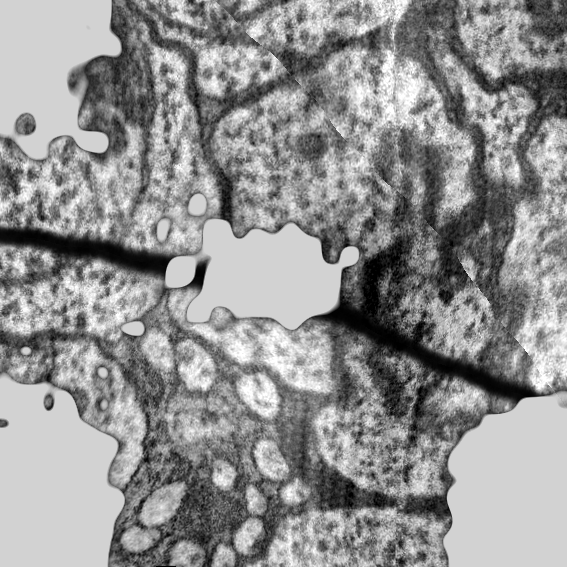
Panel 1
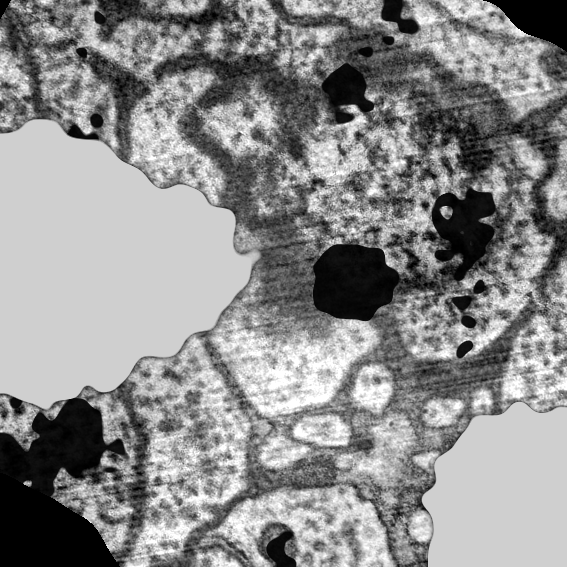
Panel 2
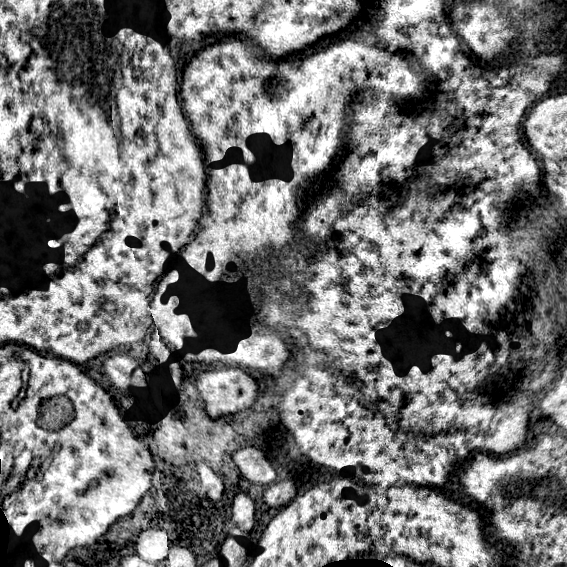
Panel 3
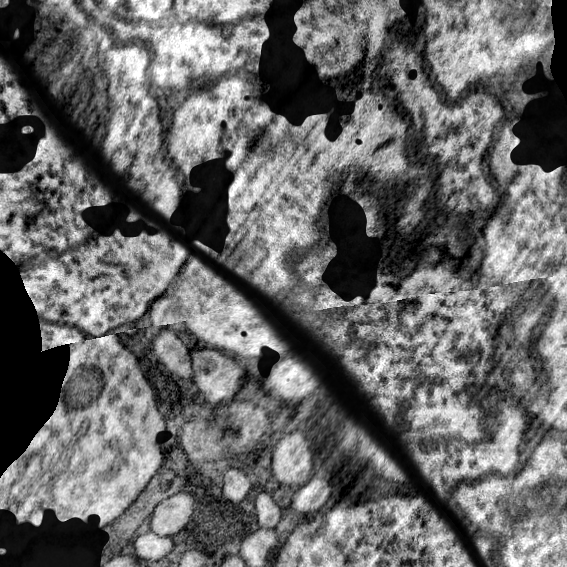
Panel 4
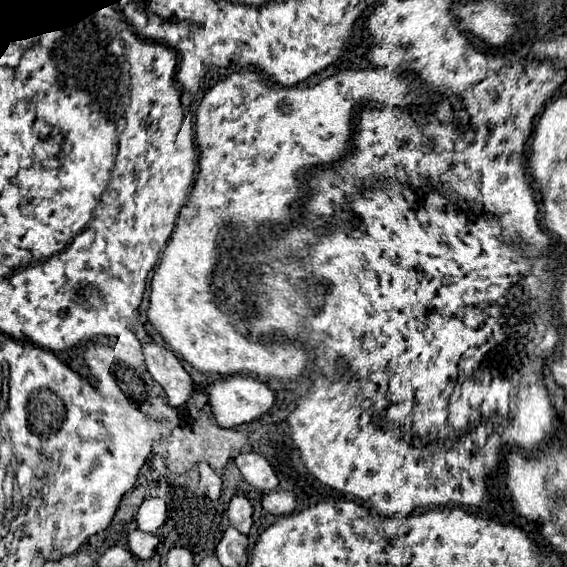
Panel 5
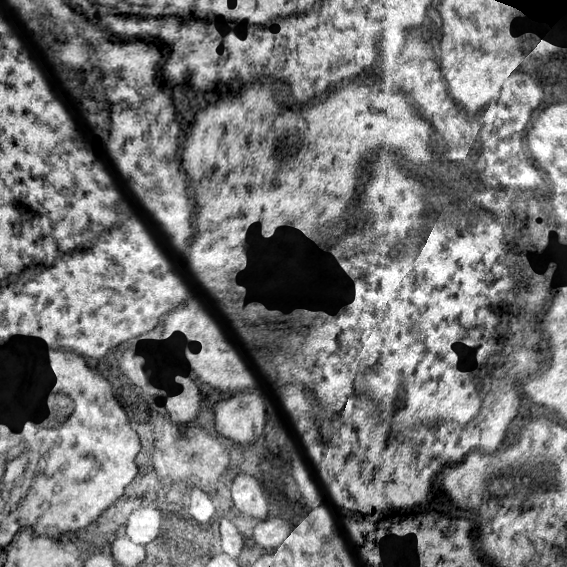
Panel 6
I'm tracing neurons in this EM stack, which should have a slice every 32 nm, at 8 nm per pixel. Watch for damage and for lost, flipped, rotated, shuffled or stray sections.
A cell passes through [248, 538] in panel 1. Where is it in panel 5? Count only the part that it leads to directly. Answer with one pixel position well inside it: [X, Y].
[233, 549]

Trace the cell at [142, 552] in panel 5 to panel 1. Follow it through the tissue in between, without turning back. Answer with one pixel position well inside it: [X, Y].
[138, 541]

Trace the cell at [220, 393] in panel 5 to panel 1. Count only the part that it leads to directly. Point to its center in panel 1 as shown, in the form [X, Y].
[259, 393]

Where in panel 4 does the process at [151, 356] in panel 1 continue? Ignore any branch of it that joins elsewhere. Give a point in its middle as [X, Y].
[171, 351]

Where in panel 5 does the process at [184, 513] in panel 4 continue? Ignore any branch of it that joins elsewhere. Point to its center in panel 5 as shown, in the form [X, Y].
[151, 516]

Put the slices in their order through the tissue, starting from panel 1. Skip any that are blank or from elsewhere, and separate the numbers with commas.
1, 4, 6, 2, 3, 5

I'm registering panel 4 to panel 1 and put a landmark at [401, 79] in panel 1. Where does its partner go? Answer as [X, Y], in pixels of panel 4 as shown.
[366, 120]

